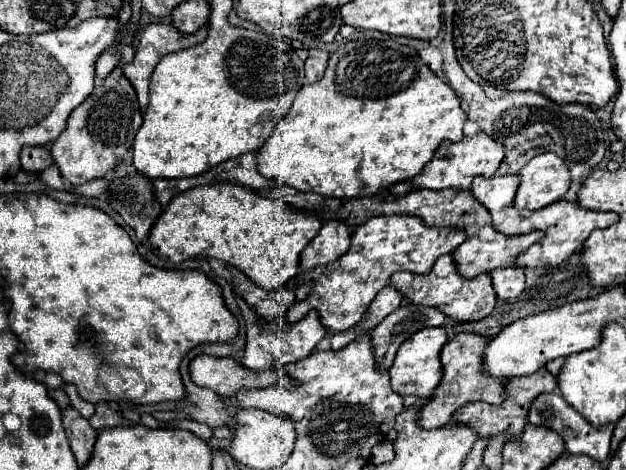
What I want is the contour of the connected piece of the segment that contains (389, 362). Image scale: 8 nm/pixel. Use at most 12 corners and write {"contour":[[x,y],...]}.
{"contour":[[403,304],[373,332],[377,368],[389,370],[397,348],[417,330],[441,326],[437,308]]}

